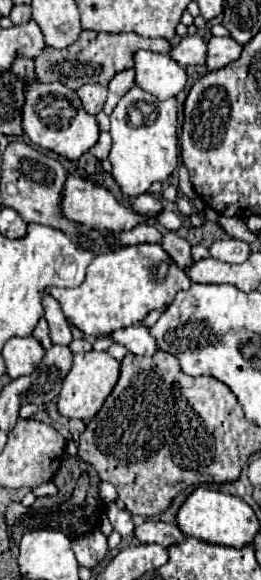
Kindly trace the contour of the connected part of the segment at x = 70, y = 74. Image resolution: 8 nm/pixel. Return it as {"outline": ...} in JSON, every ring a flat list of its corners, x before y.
{"outline":[[83,30,79,38,65,50,57,48,45,48,37,58,35,58,35,80,41,84,49,82,61,82,63,86,71,90,79,90,81,86,89,82,97,84,109,84,111,78,125,68,131,68,133,52,137,50,149,50,149,52,159,52,167,54,171,50,169,42,163,38,141,38,137,34,105,34,105,32,93,32,93,30]]}

